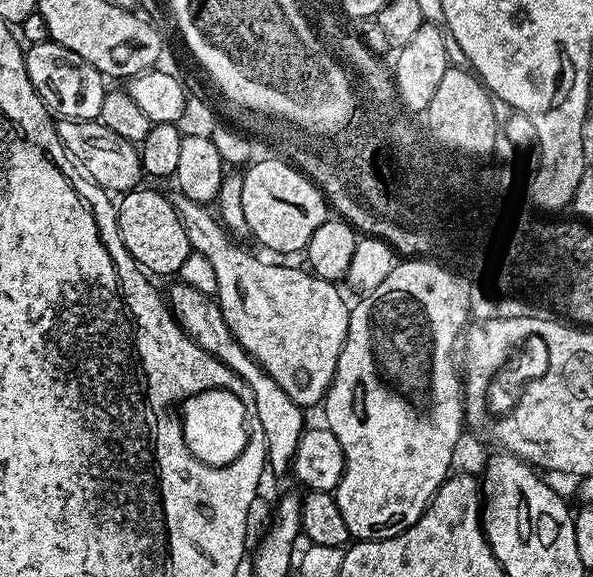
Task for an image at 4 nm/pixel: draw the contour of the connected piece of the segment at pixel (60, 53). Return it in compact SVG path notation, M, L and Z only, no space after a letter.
M49 40L31 43L25 56L25 68L34 90L55 115L71 118L75 122L92 122L98 119L108 82L100 71L92 68L88 60L84 60L84 56Z

